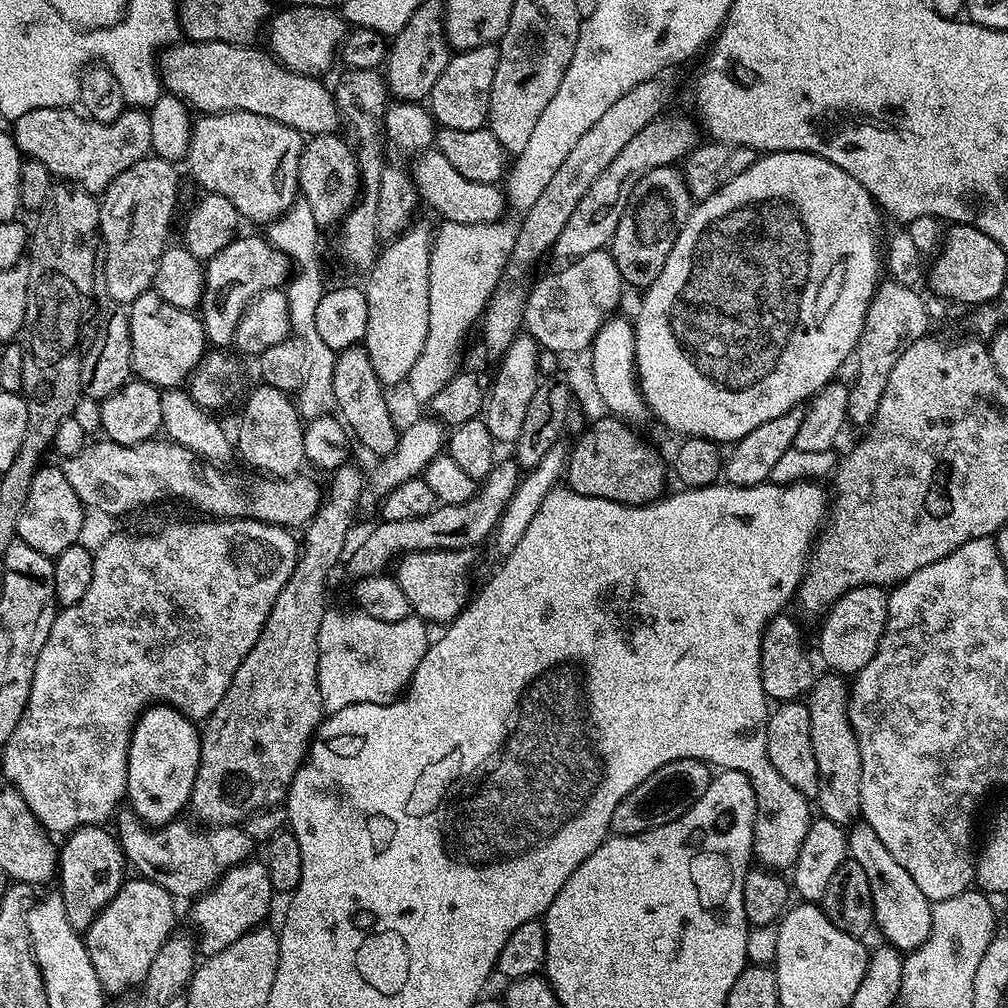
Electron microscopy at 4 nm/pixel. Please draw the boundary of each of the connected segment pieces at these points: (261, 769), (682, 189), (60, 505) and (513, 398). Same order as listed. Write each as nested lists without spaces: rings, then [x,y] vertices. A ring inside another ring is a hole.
[[[352,462],[344,463],[340,468],[331,473],[330,478],[332,478],[332,481],[329,482],[328,488],[326,484],[326,491],[323,493],[320,508],[314,514],[311,522],[303,529],[302,535],[304,535],[304,540],[302,536],[300,557],[294,566],[294,574],[290,574],[286,586],[282,586],[282,594],[278,594],[278,598],[274,598],[274,606],[266,618],[266,626],[262,630],[258,642],[254,642],[250,654],[246,654],[242,666],[238,666],[238,670],[234,674],[234,678],[230,682],[230,686],[226,690],[222,702],[218,702],[218,706],[210,713],[208,719],[203,721],[202,735],[200,737],[200,765],[198,766],[198,774],[194,778],[194,790],[192,791],[192,799],[190,801],[191,811],[196,811],[197,818],[195,817],[195,819],[201,825],[236,826],[247,820],[255,812],[263,812],[265,808],[275,808],[283,805],[288,795],[288,787],[294,782],[294,774],[300,769],[305,756],[308,755],[308,749],[319,729],[321,720],[325,719],[326,711],[322,694],[319,693],[318,630],[321,629],[324,613],[330,608],[330,603],[328,603],[328,571],[339,562],[340,555],[342,555],[341,560],[345,555],[344,543],[348,540],[348,531],[352,528],[352,519],[356,516],[356,507],[358,509],[361,507],[362,497],[366,487],[365,473],[360,473],[352,464]]]
[[[679,167],[655,168],[636,183],[610,245],[620,276],[629,289],[649,288],[654,278],[662,274],[662,266],[666,266],[666,258],[670,258],[670,250],[674,250],[674,242],[693,207],[692,195]]]
[[[41,466],[33,476],[25,505],[18,515],[16,535],[19,540],[26,542],[26,546],[34,546],[34,550],[54,558],[81,539],[84,515],[84,503],[78,498],[78,494],[74,494],[70,482],[66,482],[66,474],[62,474],[59,466]]]
[[[521,334],[510,342],[499,361],[500,369],[496,372],[496,381],[490,384],[490,391],[486,396],[486,407],[482,412],[482,419],[486,422],[486,430],[496,439],[497,445],[512,446],[521,433],[524,425],[526,410],[534,399],[534,390],[542,379],[540,372],[540,356],[542,349],[536,339],[527,334]]]

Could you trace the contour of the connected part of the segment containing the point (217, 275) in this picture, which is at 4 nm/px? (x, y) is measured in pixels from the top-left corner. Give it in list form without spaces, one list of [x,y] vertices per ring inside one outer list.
[[[237,235],[226,250],[207,261],[204,270],[204,297],[200,299],[198,315],[204,324],[209,345],[220,350],[227,349],[235,341],[238,322],[249,304],[266,290],[280,288],[290,276],[287,256],[268,243],[263,235],[244,235]]]

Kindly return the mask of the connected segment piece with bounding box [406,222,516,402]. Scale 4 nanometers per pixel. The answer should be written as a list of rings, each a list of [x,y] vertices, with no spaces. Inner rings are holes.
[[[497,222],[495,224],[449,224],[441,223],[432,237],[432,253],[430,254],[430,330],[426,330],[426,346],[422,346],[422,354],[418,354],[418,362],[410,370],[406,381],[407,391],[421,402],[431,402],[434,394],[442,390],[458,371],[456,355],[472,328],[472,323],[479,321],[488,306],[488,299],[494,294],[504,268],[508,265],[510,254],[514,250],[516,228],[513,225]]]

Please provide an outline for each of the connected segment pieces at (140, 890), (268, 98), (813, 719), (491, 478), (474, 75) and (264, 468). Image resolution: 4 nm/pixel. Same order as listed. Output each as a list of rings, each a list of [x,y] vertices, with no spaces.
[[[125,879],[118,894],[114,894],[111,902],[98,913],[87,932],[83,933],[84,945],[90,954],[90,962],[94,962],[94,974],[98,974],[98,982],[108,994],[126,994],[129,993],[126,991],[130,988],[139,989],[150,970],[150,962],[154,962],[158,950],[167,942],[168,937],[173,935],[175,929],[172,927],[176,924],[175,906],[177,905],[174,903],[173,896],[152,880],[135,879]]]
[[[177,42],[164,49],[158,57],[158,71],[160,74],[160,83],[171,95],[175,96],[177,101],[183,102],[184,100],[188,104],[193,104],[197,108],[197,113],[200,114],[211,114],[213,112],[249,112],[250,114],[262,114],[262,118],[270,118],[274,122],[279,124],[285,124],[290,126],[294,130],[298,130],[305,137],[308,138],[319,138],[326,136],[337,131],[341,127],[342,121],[340,119],[340,111],[336,105],[336,98],[331,87],[328,88],[324,85],[323,79],[315,76],[307,76],[306,74],[298,74],[292,72],[286,66],[282,66],[276,61],[275,56],[269,54],[267,51],[261,50],[256,46],[245,46],[242,44],[227,44],[226,42]]]
[[[824,674],[815,681],[812,691],[806,697],[810,710],[810,742],[814,746],[814,762],[818,762],[820,775],[820,789],[814,798],[815,807],[820,807],[819,815],[823,819],[841,826],[851,826],[861,819],[860,815],[860,787],[862,786],[862,754],[858,750],[858,738],[854,734],[852,724],[848,720],[849,685],[845,677],[840,674]]]
[[[512,458],[501,459],[492,467],[492,472],[477,487],[475,495],[461,504],[440,504],[430,514],[422,518],[406,518],[406,522],[380,520],[377,528],[357,546],[347,557],[348,572],[352,578],[379,576],[388,563],[404,555],[405,552],[425,552],[426,550],[450,550],[451,548],[471,548],[480,546],[484,539],[495,533],[500,516],[508,508],[508,499],[522,479],[522,469]]]
[[[496,44],[449,55],[446,70],[442,70],[442,78],[434,82],[430,97],[432,118],[440,128],[478,130],[487,125],[490,86],[494,86],[494,70],[498,70],[499,61],[500,49]]]
[[[260,382],[243,401],[244,413],[240,416],[240,429],[234,432],[234,448],[240,456],[266,476],[295,476],[305,467],[303,436],[305,421],[302,419],[297,401],[289,393],[274,390],[274,386]]]

